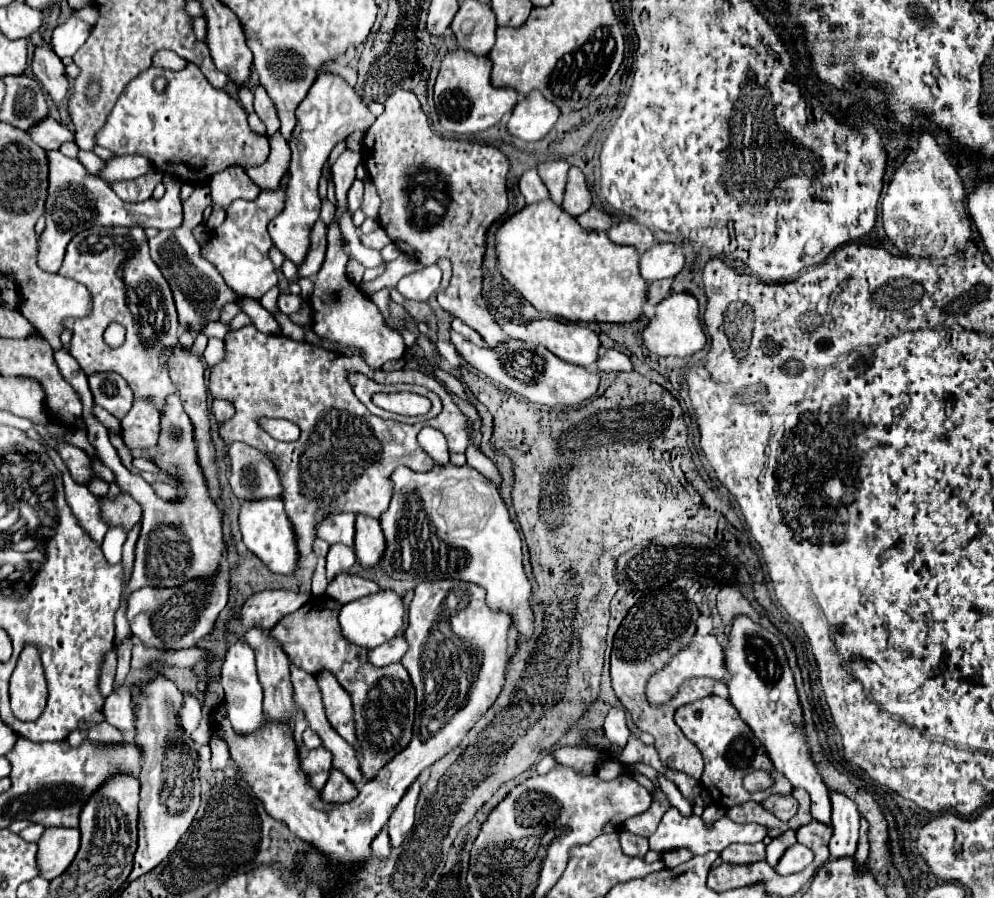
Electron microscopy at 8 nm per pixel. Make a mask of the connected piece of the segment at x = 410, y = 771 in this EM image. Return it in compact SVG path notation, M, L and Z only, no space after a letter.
M443 579L417 585L409 605L409 627L405 631L409 651L401 659L417 691L413 737L409 745L365 783L359 795L349 803L325 803L319 797L319 791L313 789L301 767L301 751L289 723L271 721L263 715L263 725L257 731L249 735L235 733L227 717L225 701L211 713L211 719L229 747L229 759L235 765L239 779L253 789L267 813L273 819L283 821L299 839L331 857L333 865L353 867L371 855L373 837L387 825L389 815L403 799L409 785L423 773L423 769L459 745L465 733L499 697L509 663L509 627L511 615L489 609L485 603L485 589L475 583Z

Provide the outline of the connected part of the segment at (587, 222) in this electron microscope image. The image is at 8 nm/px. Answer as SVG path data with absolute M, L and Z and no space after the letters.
M591 207L583 215L579 215L577 221L583 229L591 229L591 231L607 231L613 225L611 217L605 211L597 209L597 207Z

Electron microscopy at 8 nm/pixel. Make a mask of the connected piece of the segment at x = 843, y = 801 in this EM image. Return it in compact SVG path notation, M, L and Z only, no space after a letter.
M829 791L829 797L831 797L831 825L833 825L833 837L829 843L831 857L839 859L855 855L859 839L857 805L837 791Z

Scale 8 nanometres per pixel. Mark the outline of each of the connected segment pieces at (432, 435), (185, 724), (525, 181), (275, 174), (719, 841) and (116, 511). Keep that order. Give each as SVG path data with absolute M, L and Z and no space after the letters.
M425 427L419 433L419 445L431 455L431 459L437 465L447 465L449 463L449 449L447 449L447 439L441 431L433 427Z
M185 695L185 705L183 705L183 711L181 711L181 727L185 733L193 733L197 729L201 721L201 701L191 697L191 695Z
M529 169L523 173L523 177L519 179L519 191L523 193L527 203L537 203L537 201L549 199L549 191L543 185L541 177L537 175L537 169Z
M277 131L269 135L269 157L259 167L245 167L245 173L261 187L261 189L275 189L279 185L283 173L289 169L291 161L291 149L289 143L283 139L283 135Z
M671 807L657 831L649 837L649 847L657 853L665 853L665 851L671 851L671 849L679 849L679 847L689 847L695 855L705 855L709 851L715 851L715 853L721 853L727 845L731 843L759 843L767 837L767 827L765 825L759 825L759 823L745 823L745 825L739 825L739 823L733 823L729 817L721 817L711 829L703 825L703 821L697 817L697 815L681 815L675 807Z
M120 493L115 501L109 501L107 496L99 498L102 511L111 527L115 525L125 525L131 529L142 517L140 505L128 494Z

